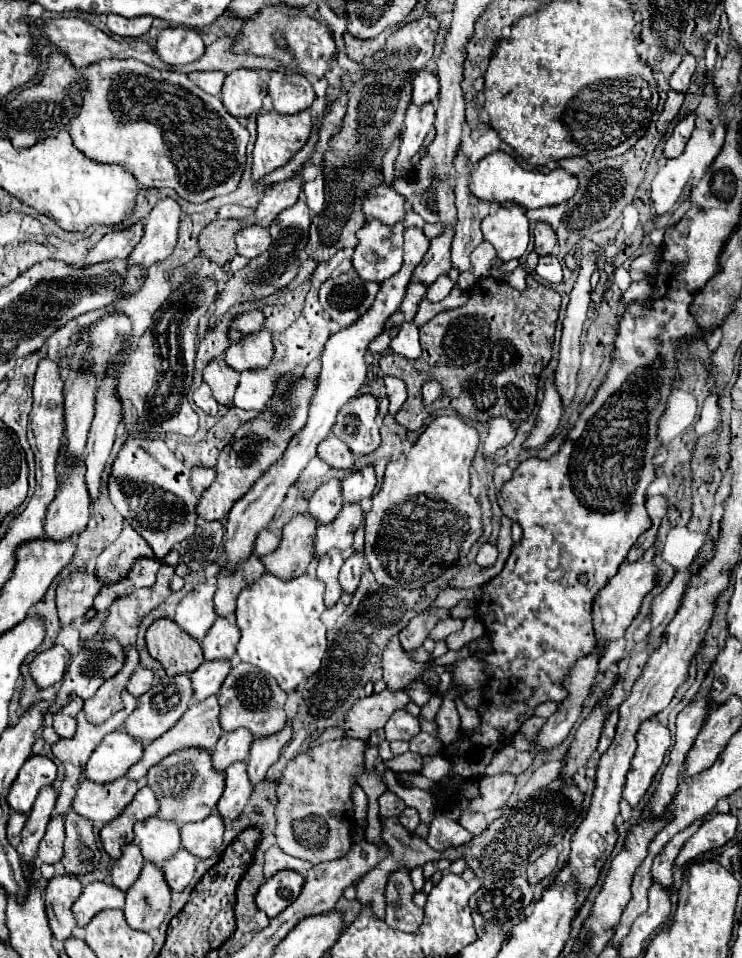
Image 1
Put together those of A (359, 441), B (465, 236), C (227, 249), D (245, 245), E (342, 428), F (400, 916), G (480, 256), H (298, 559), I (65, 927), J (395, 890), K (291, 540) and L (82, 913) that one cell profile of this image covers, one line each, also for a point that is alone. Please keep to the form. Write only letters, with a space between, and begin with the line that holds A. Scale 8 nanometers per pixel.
A E
B
C
D
F J
G
H K
I
L

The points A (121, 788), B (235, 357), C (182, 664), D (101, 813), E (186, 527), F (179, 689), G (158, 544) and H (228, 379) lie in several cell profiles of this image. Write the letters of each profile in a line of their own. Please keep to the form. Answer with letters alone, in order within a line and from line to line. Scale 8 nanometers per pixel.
A D
B
C
E G
F
H

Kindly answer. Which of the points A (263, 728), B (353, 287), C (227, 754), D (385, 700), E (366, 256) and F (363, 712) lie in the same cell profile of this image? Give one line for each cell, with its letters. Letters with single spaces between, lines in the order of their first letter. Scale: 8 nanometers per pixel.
A
B
C
D F
E

